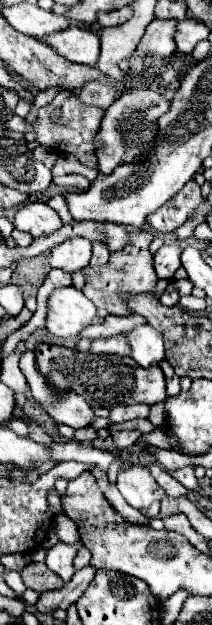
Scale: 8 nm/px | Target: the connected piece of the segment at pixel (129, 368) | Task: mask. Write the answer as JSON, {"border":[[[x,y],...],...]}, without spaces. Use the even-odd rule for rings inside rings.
{"border":[[[37,344],[37,368],[49,378],[49,384],[57,384],[63,390],[79,392],[89,404],[113,408],[117,404],[159,404],[167,400],[165,376],[157,364],[149,368],[141,368],[129,356],[113,356],[113,354],[89,354],[77,352],[65,346]]]}

